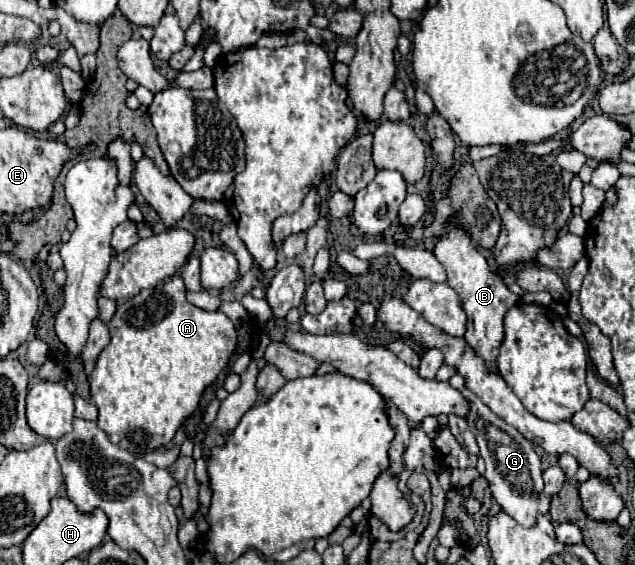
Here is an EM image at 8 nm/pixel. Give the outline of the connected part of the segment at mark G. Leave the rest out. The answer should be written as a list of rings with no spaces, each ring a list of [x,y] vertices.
[[[459,374],[451,376],[449,384],[461,390],[471,402],[467,424],[477,438],[477,444],[481,450],[479,456],[485,460],[485,466],[487,466],[485,478],[489,482],[493,498],[497,500],[497,504],[501,506],[505,514],[517,520],[517,524],[521,524],[523,528],[531,528],[533,524],[537,524],[537,516],[545,516],[551,508],[551,498],[545,496],[545,490],[543,490],[543,478],[541,478],[543,470],[541,470],[539,454],[533,450],[533,444],[525,440],[525,436],[521,436],[517,428],[509,426],[505,420],[495,416],[471,390],[465,388],[463,376]]]

